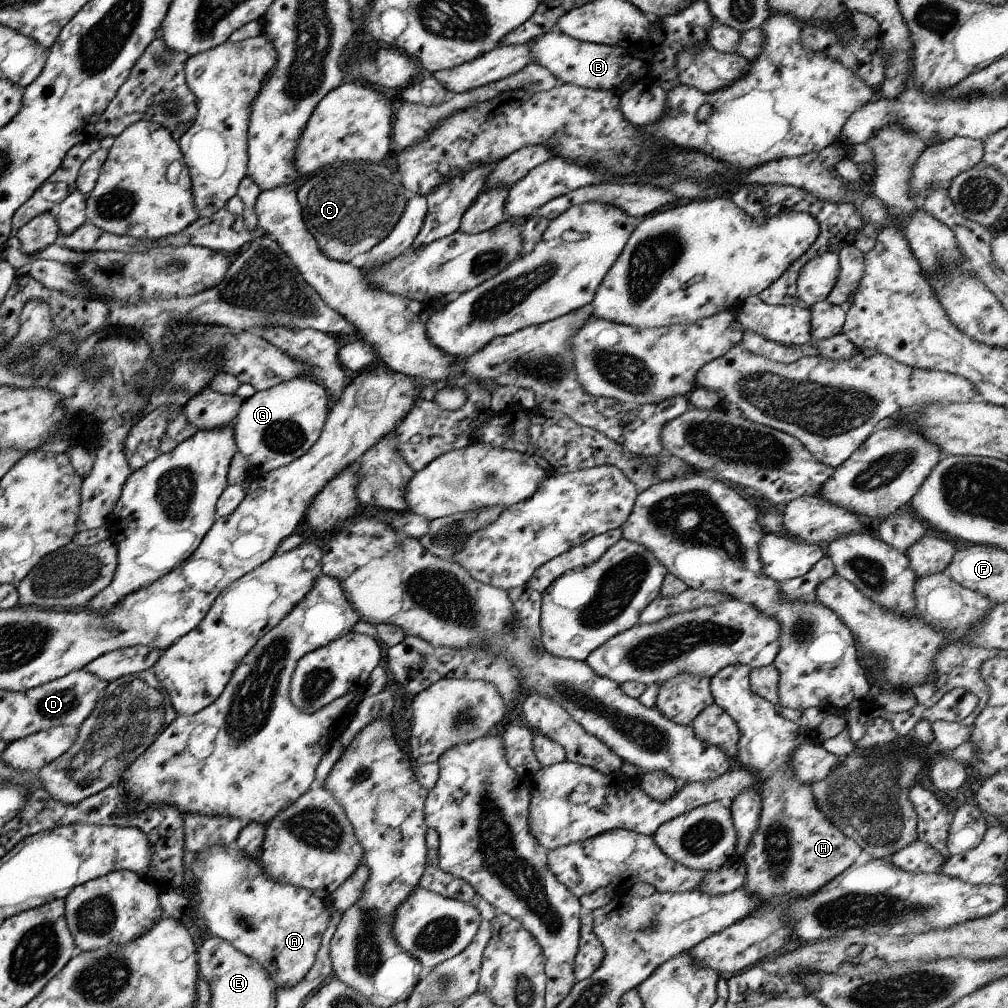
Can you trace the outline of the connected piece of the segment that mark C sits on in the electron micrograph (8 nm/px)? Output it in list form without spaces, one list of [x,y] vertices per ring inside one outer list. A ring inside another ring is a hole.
[[[363,161],[343,162],[323,167],[299,181],[296,195],[301,205],[301,216],[305,228],[315,239],[317,248],[327,258],[342,263],[349,263],[353,256],[368,251],[383,240],[399,220],[409,196],[400,183],[400,176],[397,172],[388,173],[379,164]]]

